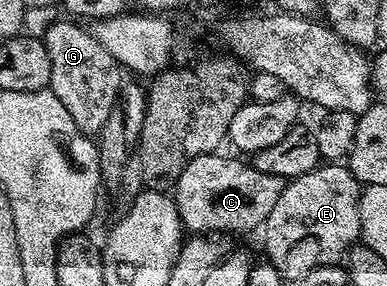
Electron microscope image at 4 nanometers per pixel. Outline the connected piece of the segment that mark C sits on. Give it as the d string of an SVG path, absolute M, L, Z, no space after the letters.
M222 154L200 156L192 160L172 189L182 229L189 234L230 234L260 229L283 194L286 181L275 174L255 170L252 163L232 160Z

